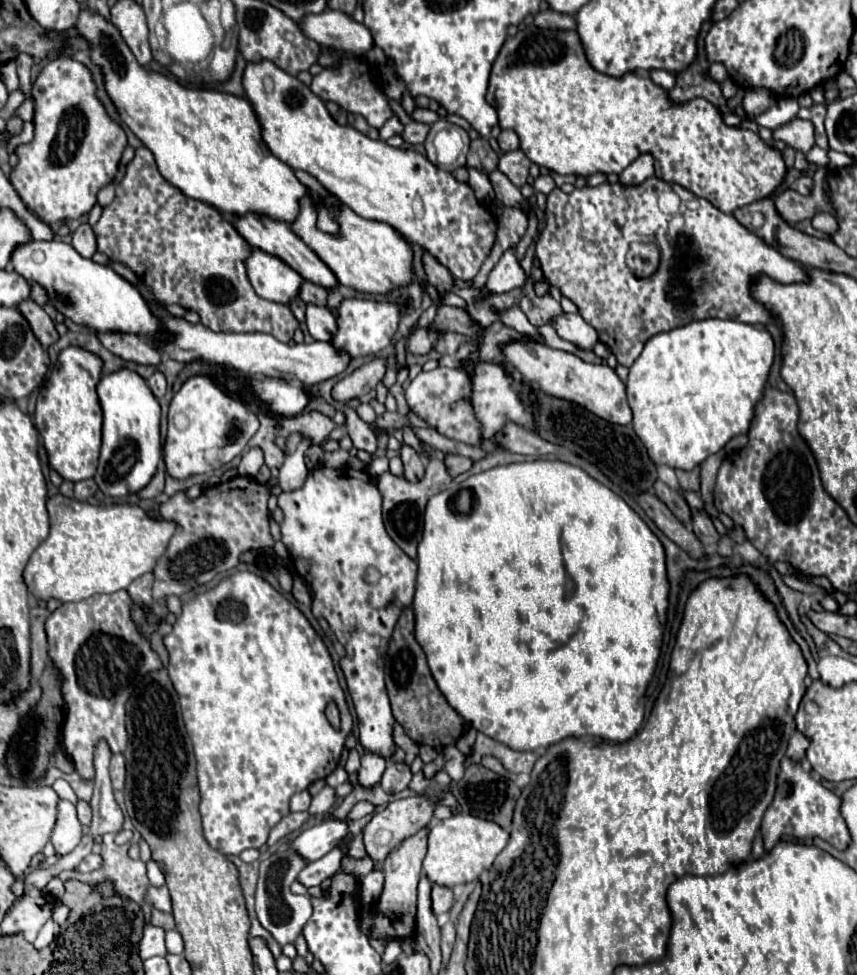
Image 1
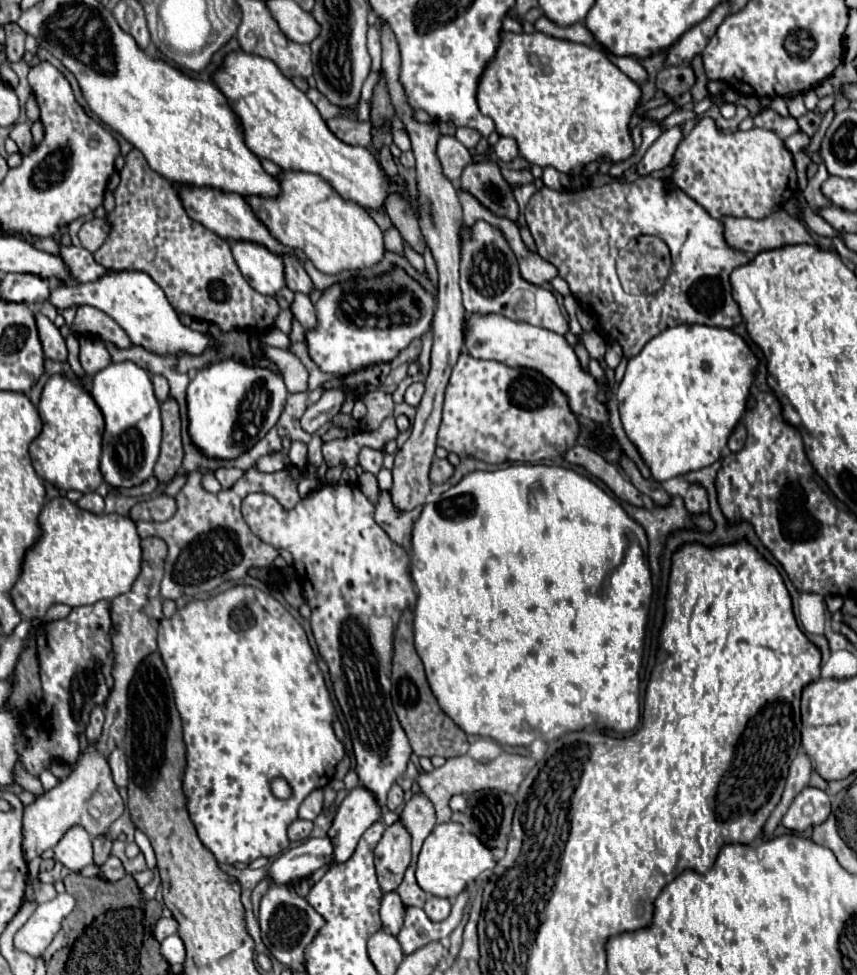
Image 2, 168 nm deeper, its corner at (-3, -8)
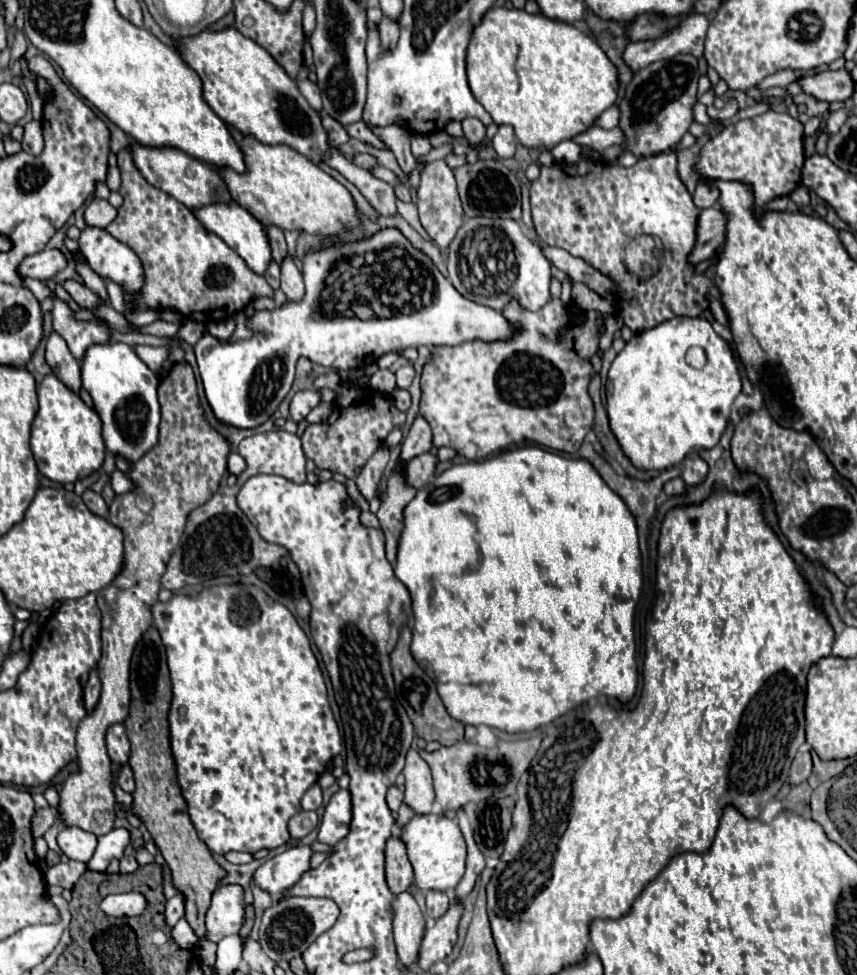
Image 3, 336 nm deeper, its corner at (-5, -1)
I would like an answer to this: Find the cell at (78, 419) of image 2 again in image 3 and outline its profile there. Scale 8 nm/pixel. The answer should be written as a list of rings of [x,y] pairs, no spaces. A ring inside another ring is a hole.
[[[48,374],[38,388],[38,412],[32,424],[32,454],[38,470],[52,482],[76,482],[90,476],[104,462],[102,422],[78,394],[68,390],[56,376]]]

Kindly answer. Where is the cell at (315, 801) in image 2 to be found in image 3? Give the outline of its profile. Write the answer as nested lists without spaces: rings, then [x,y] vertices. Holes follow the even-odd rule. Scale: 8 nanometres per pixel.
[[[318,784],[310,786],[302,798],[302,808],[304,810],[318,810],[322,804],[322,790]]]

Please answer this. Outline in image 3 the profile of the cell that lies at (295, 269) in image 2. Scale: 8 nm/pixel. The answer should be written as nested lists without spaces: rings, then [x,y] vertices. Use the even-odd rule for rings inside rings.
[[[264,226],[266,234],[268,234],[268,242],[270,242],[270,248],[272,248],[272,258],[274,262],[282,262],[284,256],[286,256],[286,240],[284,240],[284,234],[278,226]]]

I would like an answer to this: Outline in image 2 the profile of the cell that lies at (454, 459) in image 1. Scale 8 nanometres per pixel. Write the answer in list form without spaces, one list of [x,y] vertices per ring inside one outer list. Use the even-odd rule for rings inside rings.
[[[434,459],[430,469],[432,483],[444,483],[454,475],[454,465],[448,459]]]

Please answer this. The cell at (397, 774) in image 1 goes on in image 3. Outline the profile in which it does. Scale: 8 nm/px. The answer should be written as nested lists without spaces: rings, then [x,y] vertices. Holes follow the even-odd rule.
[[[392,786],[390,790],[388,790],[388,796],[386,796],[386,802],[388,802],[388,808],[392,810],[392,812],[396,812],[398,808],[400,808],[400,804],[402,804],[402,800],[404,800],[404,794],[396,788],[396,786]]]

